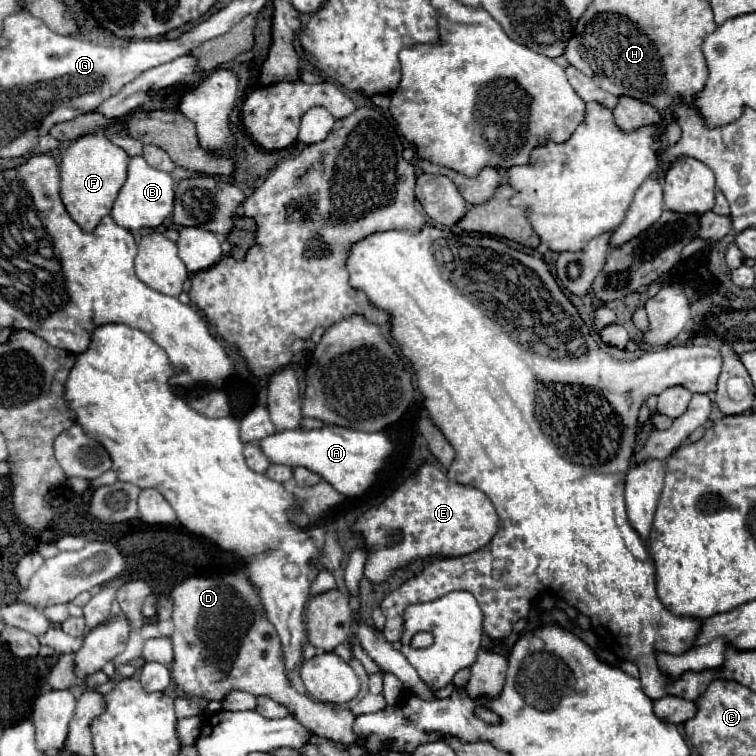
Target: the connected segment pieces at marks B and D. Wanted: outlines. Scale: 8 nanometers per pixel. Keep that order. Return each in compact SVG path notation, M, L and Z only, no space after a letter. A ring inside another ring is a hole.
M133 156L129 162L127 180L125 180L123 188L119 190L119 196L113 204L111 218L127 230L157 228L163 224L165 218L171 216L173 200L175 200L175 192L173 192L173 180L169 176L169 172L163 172L163 170L149 166L143 156Z
M241 570L217 578L185 578L171 590L171 598L171 620L175 624L175 632L171 636L175 650L171 674L185 694L201 696L205 700L221 700L231 690L267 696L285 706L293 718L299 718L299 722L303 722L303 726L317 736L347 746L355 742L355 730L351 730L351 726L355 726L355 714L351 710L339 710L331 704L313 702L309 696L293 690L285 676L279 636L265 618L257 590Z

